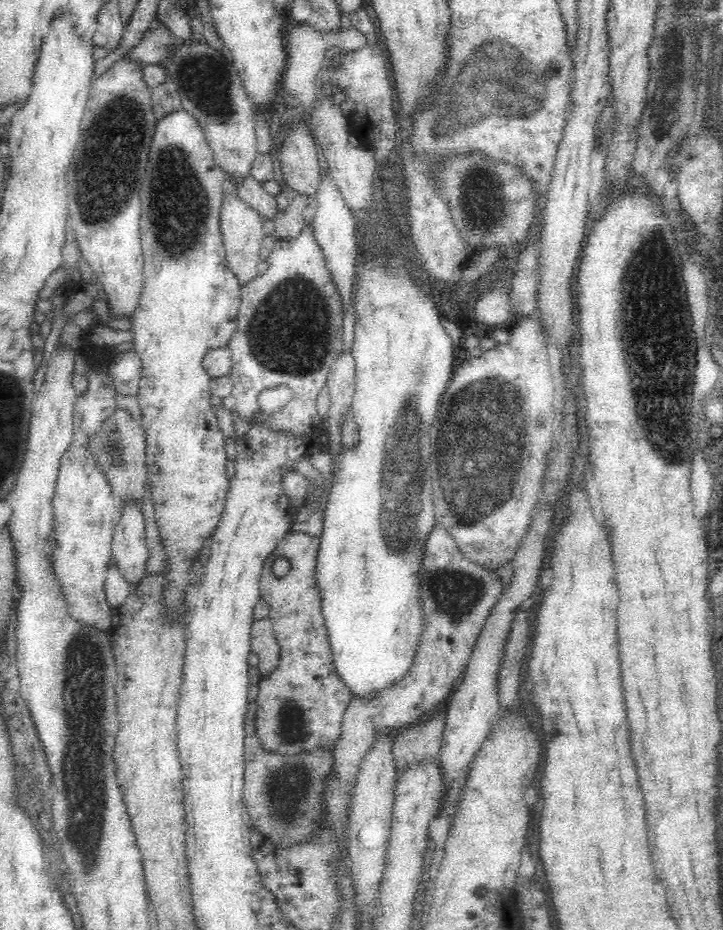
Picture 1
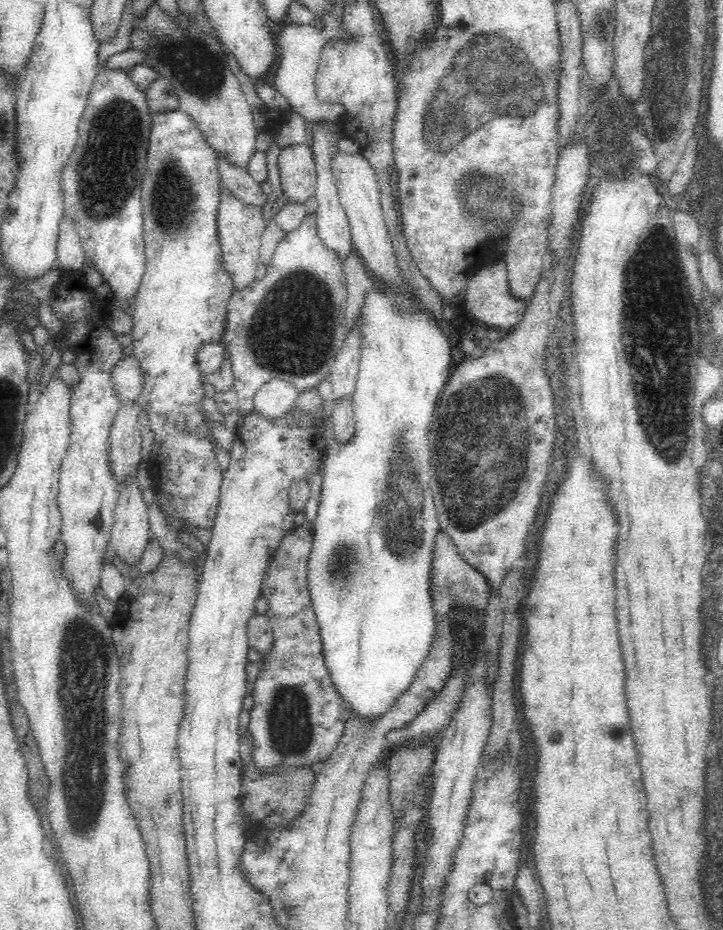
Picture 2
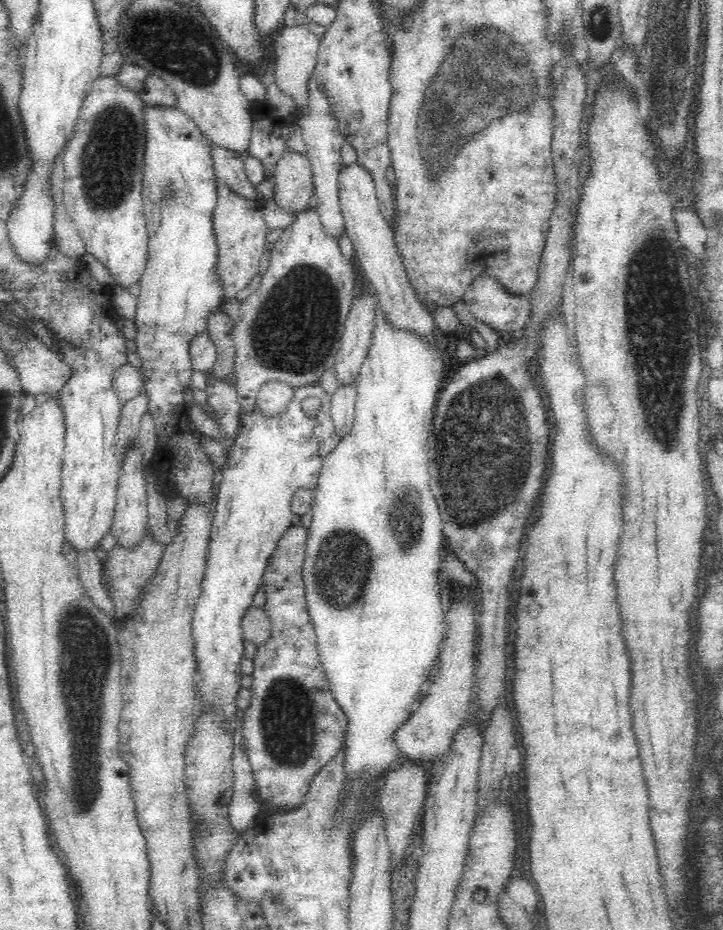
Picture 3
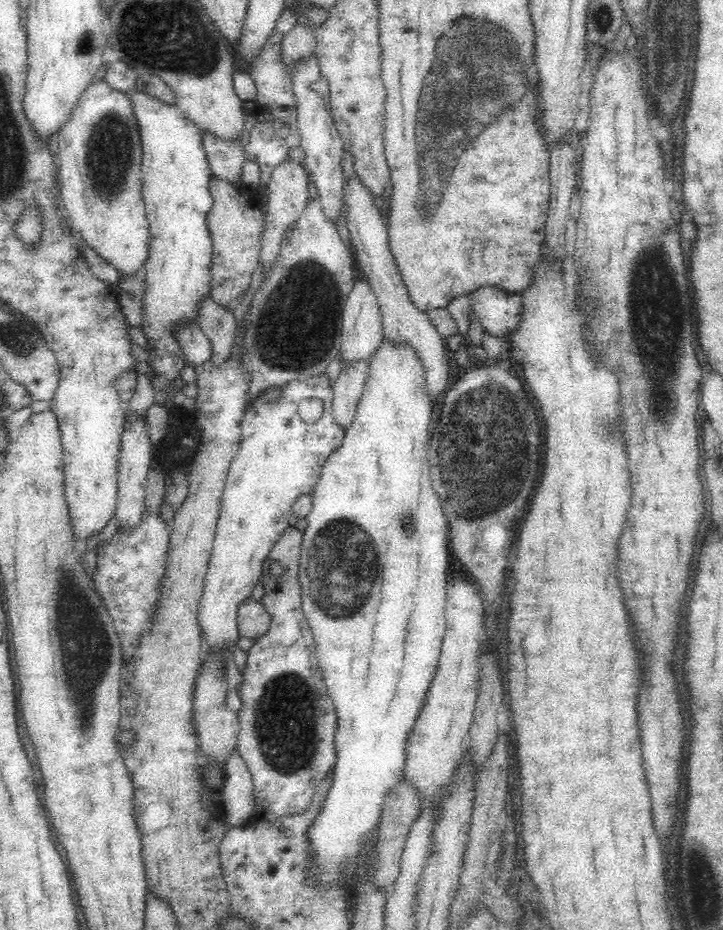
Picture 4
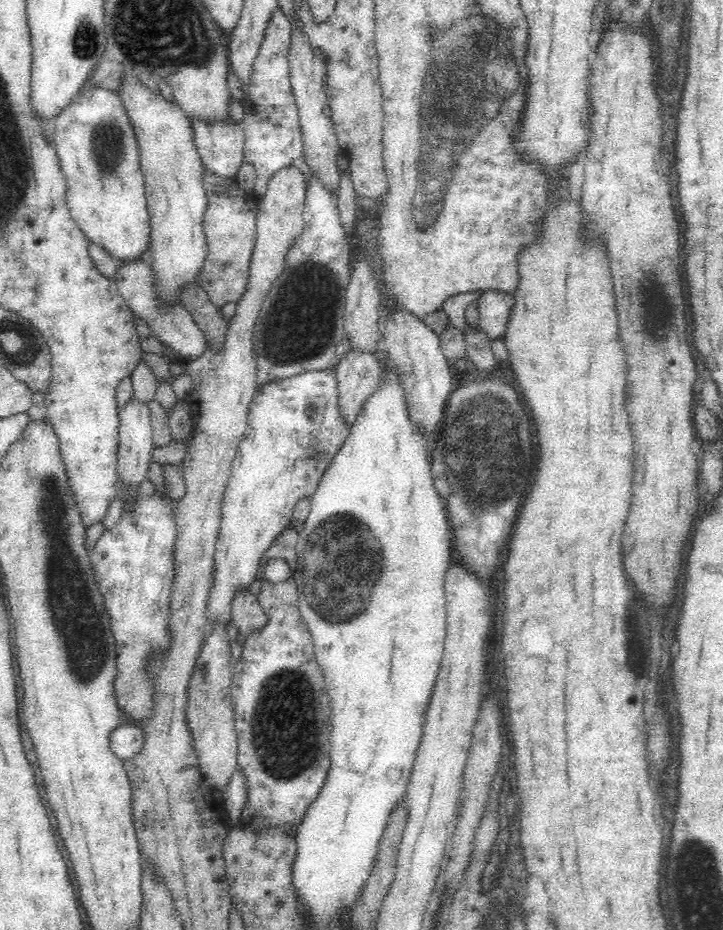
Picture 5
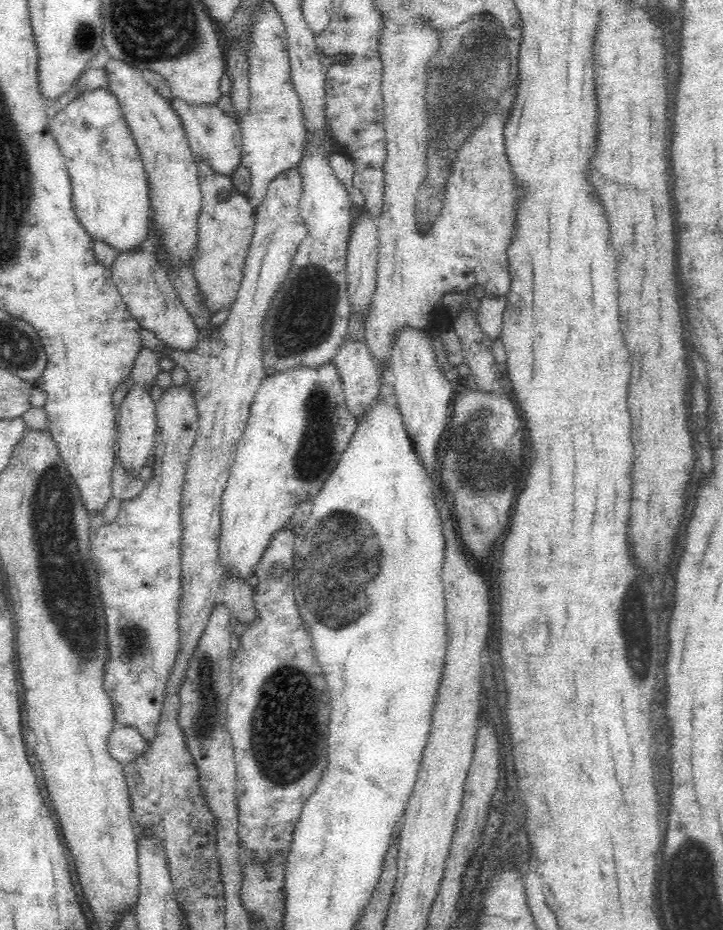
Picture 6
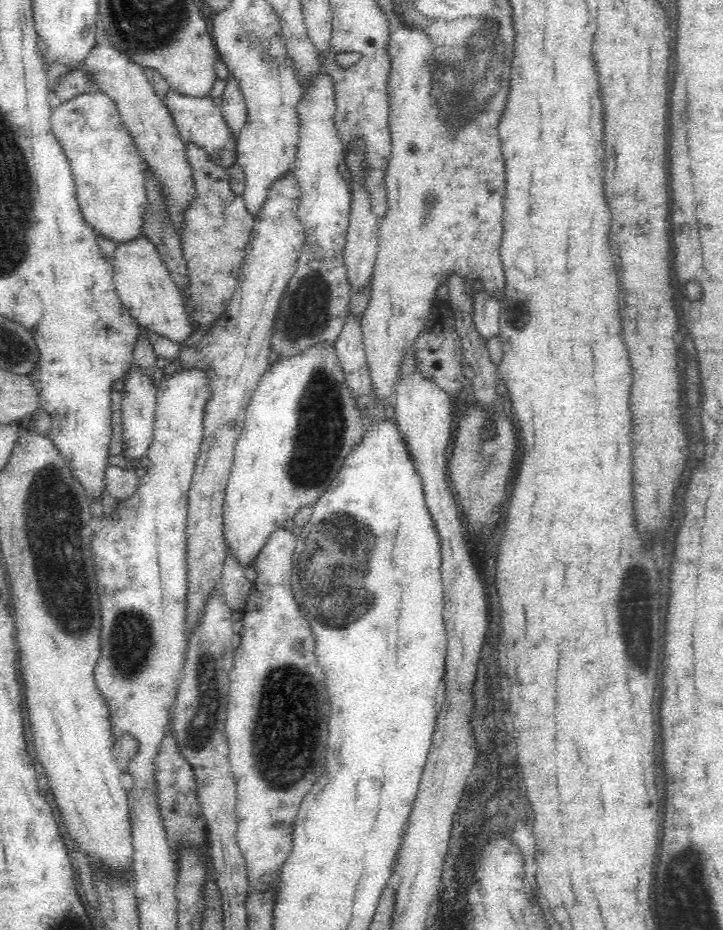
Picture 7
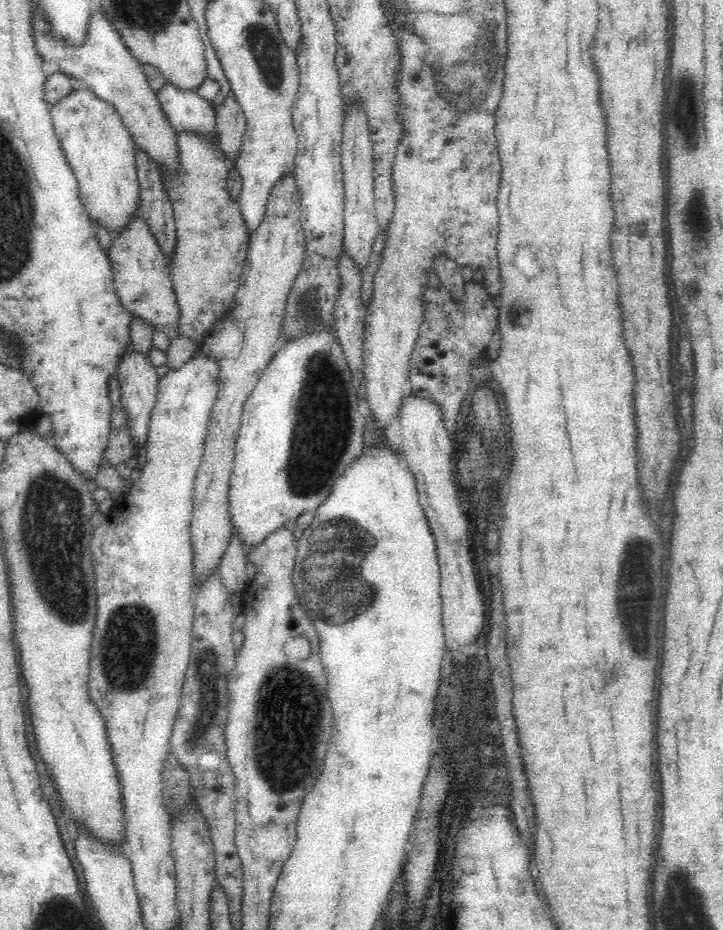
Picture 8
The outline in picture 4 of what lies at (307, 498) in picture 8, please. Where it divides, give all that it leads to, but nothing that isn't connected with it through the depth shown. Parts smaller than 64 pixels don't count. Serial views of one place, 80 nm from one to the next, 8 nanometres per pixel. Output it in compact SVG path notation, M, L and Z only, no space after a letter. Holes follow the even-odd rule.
M327 374L305 382L292 382L282 387L284 398L278 404L267 404L263 398L258 398L249 405L241 420L241 437L239 449L229 462L229 469L220 499L218 520L215 528L213 547L210 553L209 565L204 579L202 598L198 604L198 628L203 645L205 658L221 660L223 676L228 674L228 662L232 660L234 650L238 648L240 631L238 630L238 614L240 606L250 598L256 586L261 585L261 576L268 554L274 544L290 527L290 516L293 515L292 505L302 493L311 493L318 482L318 477L324 462L343 441L345 431L333 419L331 400L333 387ZM306 398L319 398L323 402L323 413L314 423L306 423L298 413L298 405Z

